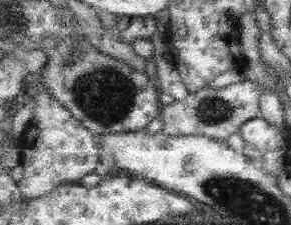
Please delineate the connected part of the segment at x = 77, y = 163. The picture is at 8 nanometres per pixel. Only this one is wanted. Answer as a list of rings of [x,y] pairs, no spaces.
[[[43,89],[35,95],[35,116],[24,135],[21,146],[24,178],[19,187],[24,198],[34,199],[47,196],[57,187],[79,183],[85,176],[95,174],[101,166],[103,149],[95,144],[94,132],[90,131],[69,108]]]

